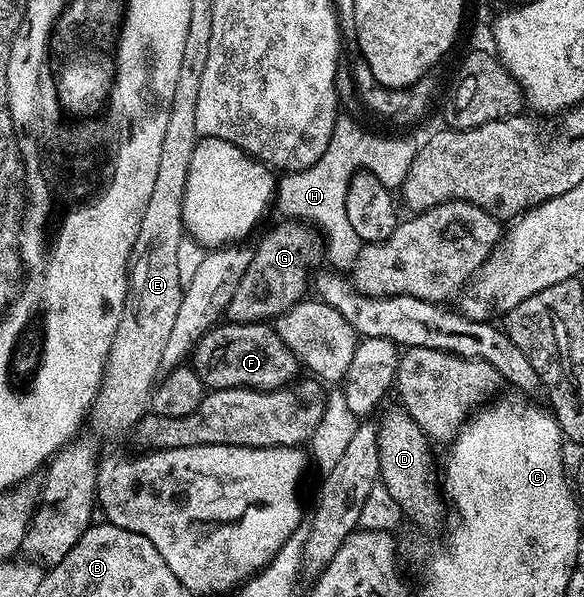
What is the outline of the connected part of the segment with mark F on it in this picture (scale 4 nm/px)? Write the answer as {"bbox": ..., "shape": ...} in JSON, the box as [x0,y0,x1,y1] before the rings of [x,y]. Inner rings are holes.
{"bbox":[197,323,300,391],"shape":[[[219,323],[198,341],[197,357],[198,377],[207,390],[271,391],[289,386],[299,376],[300,370],[300,362],[282,342],[278,332],[266,323]]]}

